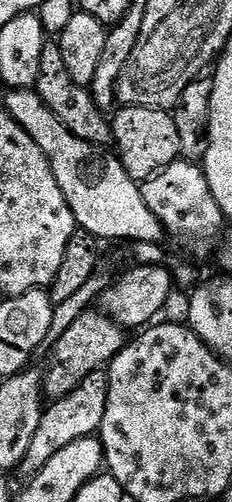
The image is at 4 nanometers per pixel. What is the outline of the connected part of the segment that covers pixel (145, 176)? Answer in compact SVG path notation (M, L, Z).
M126 105L115 110L114 149L124 169L138 183L149 181L180 157L180 136L171 112L141 105Z

